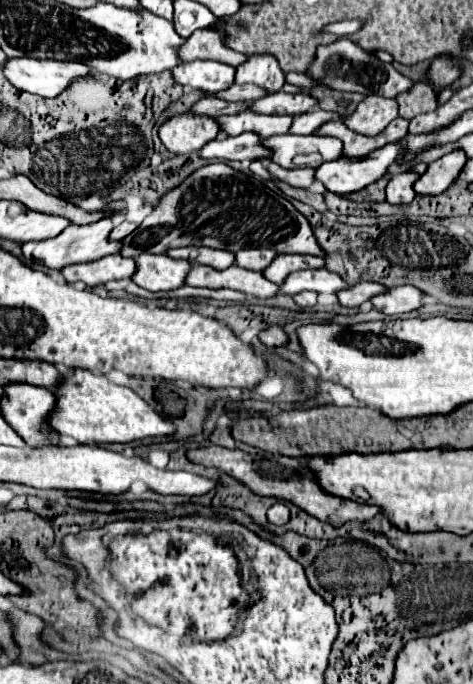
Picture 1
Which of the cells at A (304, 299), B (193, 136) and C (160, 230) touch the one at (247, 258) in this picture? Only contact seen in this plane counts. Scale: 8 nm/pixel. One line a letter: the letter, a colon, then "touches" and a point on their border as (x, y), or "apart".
A: apart
B: apart
C: touches (258, 247)

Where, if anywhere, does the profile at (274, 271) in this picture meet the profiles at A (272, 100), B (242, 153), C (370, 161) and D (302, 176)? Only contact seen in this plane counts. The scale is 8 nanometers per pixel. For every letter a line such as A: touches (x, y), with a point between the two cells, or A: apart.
A: apart
B: apart
C: apart
D: apart

